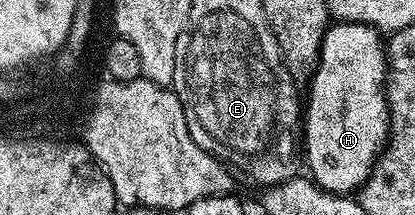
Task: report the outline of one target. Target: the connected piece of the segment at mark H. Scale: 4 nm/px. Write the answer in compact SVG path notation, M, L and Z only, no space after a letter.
M330 23L325 29L317 68L307 81L309 97L303 100L303 156L309 159L314 184L338 194L353 194L369 179L378 156L389 142L389 103L385 97L387 44L370 24Z

